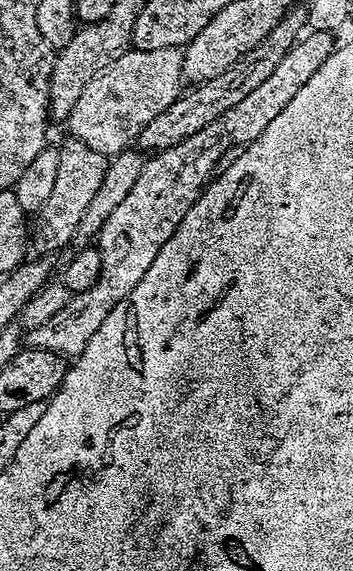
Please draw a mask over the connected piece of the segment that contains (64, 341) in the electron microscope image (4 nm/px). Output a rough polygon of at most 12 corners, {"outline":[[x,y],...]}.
{"outline":[[308,31],[218,121],[145,162],[98,236],[102,273],[31,328],[29,348],[81,355],[231,147],[253,143],[318,73]]}

